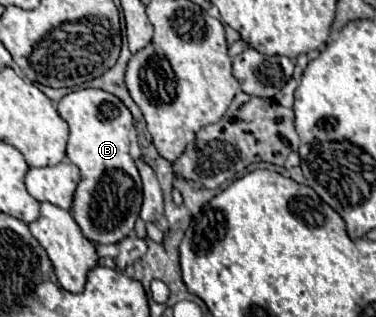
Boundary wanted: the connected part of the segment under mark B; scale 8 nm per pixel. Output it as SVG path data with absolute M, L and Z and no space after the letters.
M103 89L71 91L59 101L57 111L69 123L69 129L71 129L69 143L67 143L67 157L71 163L75 163L81 169L81 181L77 185L75 199L73 199L73 217L89 241L99 241L105 245L117 243L133 231L135 219L139 217L139 211L141 211L141 199L143 199L141 177L133 157L129 155L129 133L133 129L131 111L123 105L121 99L117 99L115 95Z

